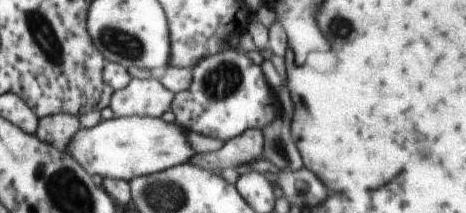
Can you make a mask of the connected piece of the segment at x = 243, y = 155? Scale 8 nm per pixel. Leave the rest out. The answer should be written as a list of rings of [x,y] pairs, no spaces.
[[[249,129],[229,142],[224,142],[223,147],[216,151],[197,153],[189,162],[220,174],[223,169],[235,170],[238,165],[262,158],[262,144],[262,132]]]

